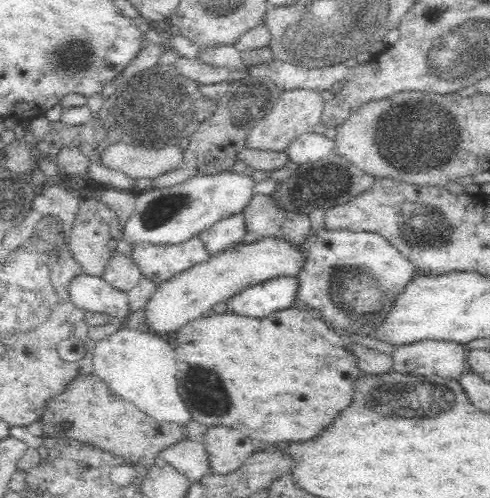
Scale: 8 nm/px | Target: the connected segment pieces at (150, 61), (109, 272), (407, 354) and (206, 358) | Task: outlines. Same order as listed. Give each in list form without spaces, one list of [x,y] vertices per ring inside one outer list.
[[[146,41],[142,48],[140,48],[140,52],[126,64],[126,68],[121,70],[120,74],[116,75],[116,78],[109,80],[104,86],[104,89],[101,90],[104,100],[114,94],[116,89],[122,87],[126,82],[129,82],[134,75],[139,76],[143,70],[158,64],[161,54],[162,50],[160,50],[160,46],[156,46]]]
[[[121,247],[110,257],[101,276],[107,284],[112,284],[124,292],[138,286],[138,283],[143,277],[143,274],[131,257],[122,253]]]
[[[426,339],[395,347],[393,372],[420,377],[437,375],[460,381],[468,369],[465,345]]]
[[[296,305],[279,310],[264,318],[245,317],[230,312],[211,312],[210,315],[206,314],[204,317],[184,324],[171,335],[171,338],[176,352],[180,354],[177,362],[179,366],[177,374],[179,392],[180,396],[184,398],[184,402],[188,402],[187,407],[191,411],[191,418],[206,427],[218,424],[230,426],[242,431],[251,439],[261,440],[264,444],[303,443],[315,439],[326,426],[330,426],[334,422],[334,418],[338,417],[338,412],[343,412],[347,406],[351,405],[350,402],[354,400],[355,396],[356,383],[360,382],[362,376],[368,375],[360,370],[359,359],[355,355],[355,351],[351,349],[350,341],[345,336],[324,323],[315,313],[302,307],[298,308]]]

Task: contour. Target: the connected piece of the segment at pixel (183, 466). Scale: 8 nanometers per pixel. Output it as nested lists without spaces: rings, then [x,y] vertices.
[[[186,439],[178,445],[172,445],[159,454],[168,464],[179,470],[191,481],[210,474],[210,459],[201,441]]]

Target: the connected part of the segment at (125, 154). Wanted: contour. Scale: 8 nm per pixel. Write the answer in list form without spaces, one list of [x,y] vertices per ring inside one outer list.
[[[113,142],[102,156],[102,165],[119,171],[132,179],[156,178],[178,168],[184,162],[184,149],[180,145],[166,148],[145,148],[137,142]]]

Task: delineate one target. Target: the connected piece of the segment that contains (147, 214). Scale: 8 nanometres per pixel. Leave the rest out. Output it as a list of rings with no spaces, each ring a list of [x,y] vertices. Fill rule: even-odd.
[[[230,170],[198,175],[168,188],[148,188],[148,192],[135,196],[135,209],[122,227],[123,244],[180,244],[194,238],[215,222],[242,212],[256,194],[254,184],[252,175]]]

